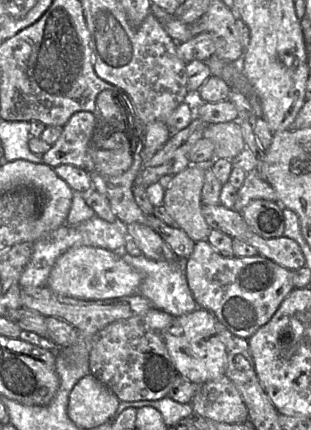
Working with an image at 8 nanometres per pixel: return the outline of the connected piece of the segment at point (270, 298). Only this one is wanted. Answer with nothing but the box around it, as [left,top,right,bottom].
[186,240,295,340]

